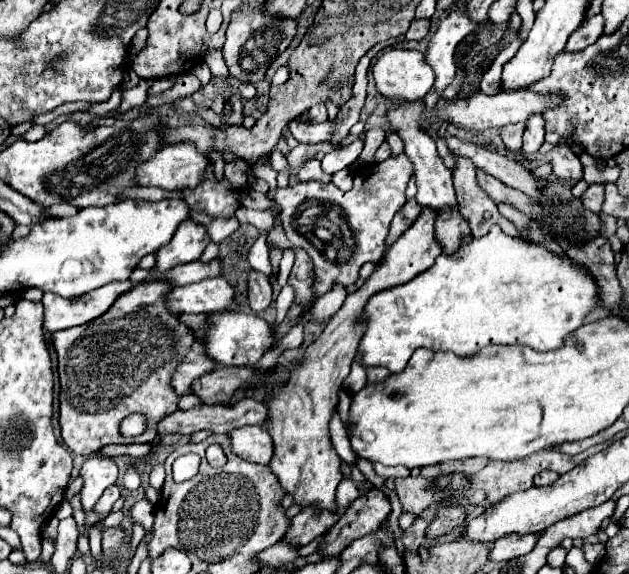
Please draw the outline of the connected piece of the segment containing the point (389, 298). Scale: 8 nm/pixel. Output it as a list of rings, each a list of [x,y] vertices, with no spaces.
[[[493,226],[487,236],[463,246],[459,258],[441,254],[435,264],[415,280],[373,294],[363,310],[367,328],[359,342],[361,364],[401,372],[413,350],[421,346],[433,352],[455,352],[459,356],[473,354],[489,344],[525,344],[537,352],[555,350],[563,344],[567,334],[583,326],[585,316],[595,306],[597,286],[585,268],[573,266],[567,258],[553,254],[543,244],[505,236],[499,226]]]

